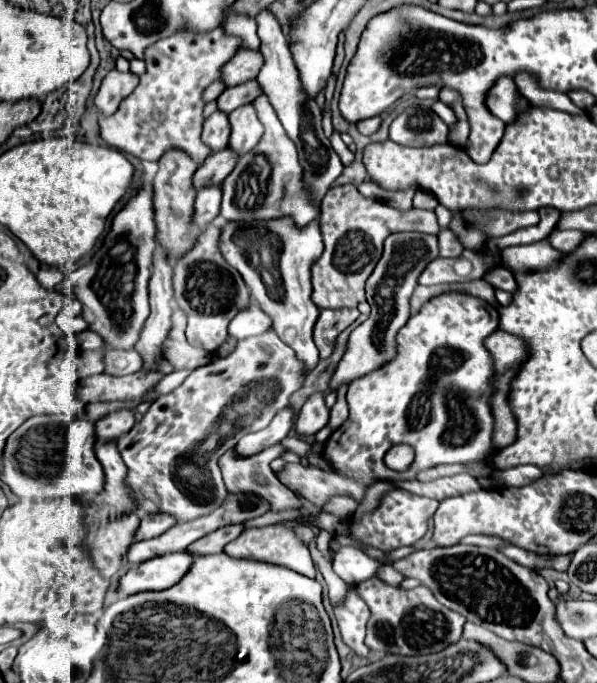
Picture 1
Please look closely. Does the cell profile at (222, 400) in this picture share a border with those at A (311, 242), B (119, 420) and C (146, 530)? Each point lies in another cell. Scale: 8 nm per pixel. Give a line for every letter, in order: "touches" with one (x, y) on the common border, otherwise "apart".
A: touches (289, 347)
B: touches (126, 431)
C: touches (161, 513)

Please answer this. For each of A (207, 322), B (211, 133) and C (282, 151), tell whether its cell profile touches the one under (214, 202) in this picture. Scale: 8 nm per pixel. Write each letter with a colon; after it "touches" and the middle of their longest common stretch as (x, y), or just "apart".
A: touches (205, 226)
B: apart
C: touches (221, 201)

